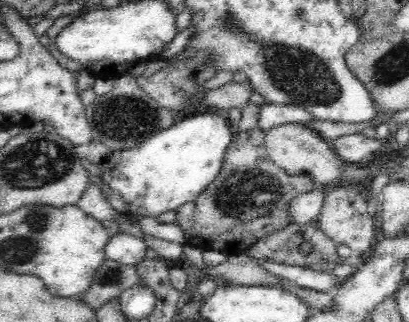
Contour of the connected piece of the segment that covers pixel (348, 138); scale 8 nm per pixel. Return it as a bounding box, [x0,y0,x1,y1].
[328,132,383,164]

